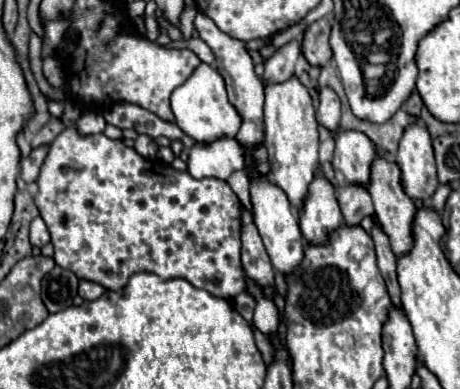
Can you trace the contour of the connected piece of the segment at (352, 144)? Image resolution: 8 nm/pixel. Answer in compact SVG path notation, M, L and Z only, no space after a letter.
M337 130L333 166L343 172L349 184L369 184L369 164L375 156L373 142L357 130Z

